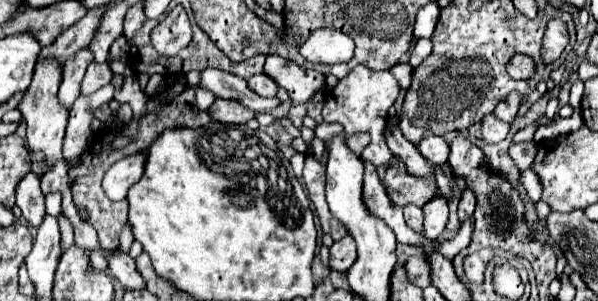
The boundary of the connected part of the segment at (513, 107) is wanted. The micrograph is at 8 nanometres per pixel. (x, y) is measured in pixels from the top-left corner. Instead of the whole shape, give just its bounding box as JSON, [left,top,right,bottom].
[493,93,523,123]

